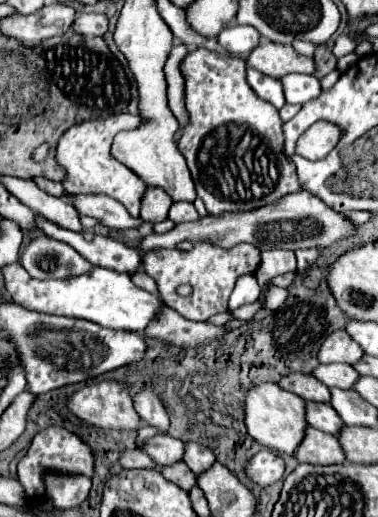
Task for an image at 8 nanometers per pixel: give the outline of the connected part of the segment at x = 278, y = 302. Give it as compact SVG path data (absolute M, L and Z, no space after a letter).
M268 286L262 290L262 308L264 310L276 310L284 304L288 292L286 288L276 288L276 286Z

